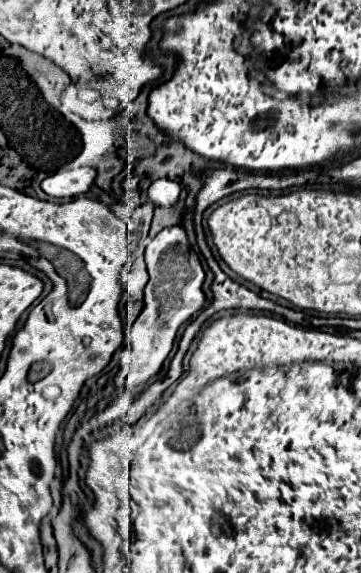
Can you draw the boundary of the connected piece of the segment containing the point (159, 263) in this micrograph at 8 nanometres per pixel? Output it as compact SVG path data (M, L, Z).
M180 225L160 231L148 243L144 261L150 273L150 281L144 289L144 309L132 323L132 355L138 355L138 359L142 359L142 383L152 379L160 371L164 359L172 349L178 327L206 303L202 293L204 271L198 253L190 247L188 237Z

